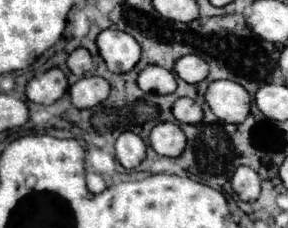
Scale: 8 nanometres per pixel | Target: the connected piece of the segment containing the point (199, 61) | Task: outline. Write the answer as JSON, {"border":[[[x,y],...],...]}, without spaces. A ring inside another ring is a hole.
{"border":[[[184,55],[176,61],[174,71],[186,83],[200,83],[208,77],[208,63],[198,55]]]}

